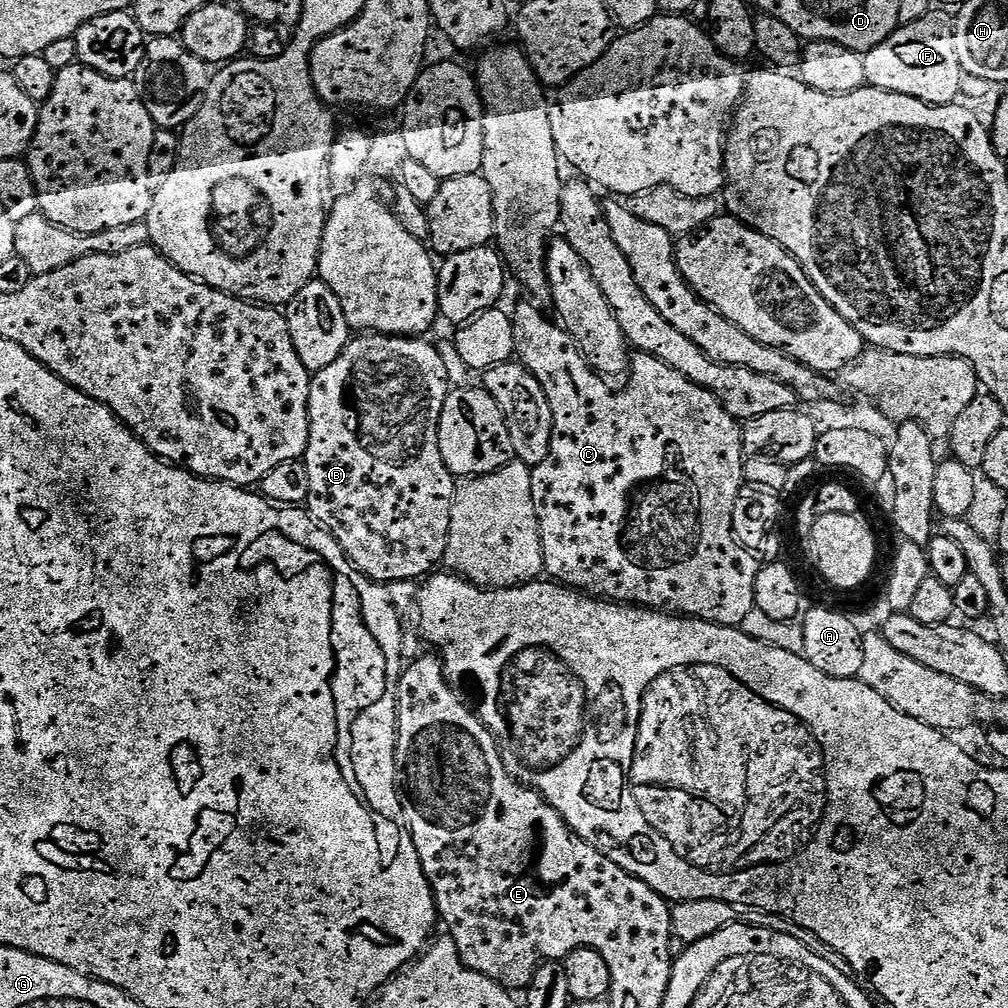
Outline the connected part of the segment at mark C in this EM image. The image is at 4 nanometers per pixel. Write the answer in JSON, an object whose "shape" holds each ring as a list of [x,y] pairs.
{"shape":[[[518,305],[516,312],[511,313],[511,320],[516,339],[515,355],[519,363],[523,364],[526,370],[530,370],[534,378],[538,378],[542,390],[546,390],[546,398],[552,411],[550,454],[546,454],[543,462],[532,468],[532,497],[540,523],[540,545],[544,547],[544,572],[552,575],[549,577],[553,581],[597,598],[629,606],[663,610],[665,613],[679,614],[685,618],[708,620],[712,624],[743,625],[746,614],[750,614],[750,610],[756,607],[754,582],[761,565],[756,564],[755,558],[752,557],[755,555],[749,549],[743,548],[732,533],[734,502],[746,483],[743,431],[738,421],[724,409],[723,402],[717,396],[710,394],[710,390],[690,382],[690,378],[678,374],[678,370],[666,366],[666,362],[650,354],[636,352],[630,360],[630,375],[627,377],[629,380],[624,392],[612,392],[611,386],[608,385],[611,383],[589,366],[563,327],[556,322],[551,324],[534,305]]]}

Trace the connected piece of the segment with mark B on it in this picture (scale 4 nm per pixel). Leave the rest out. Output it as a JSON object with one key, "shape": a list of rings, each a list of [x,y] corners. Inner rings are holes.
{"shape":[[[360,334],[357,338],[349,339],[342,354],[326,366],[326,370],[312,376],[310,386],[310,402],[308,403],[308,419],[310,420],[310,434],[308,448],[304,451],[302,461],[308,467],[310,476],[310,490],[306,501],[307,511],[311,519],[327,528],[337,542],[341,544],[349,560],[356,565],[357,570],[364,576],[369,576],[377,584],[391,586],[396,581],[419,581],[437,571],[436,567],[444,564],[446,546],[450,538],[450,522],[452,521],[452,507],[456,501],[458,491],[457,477],[442,462],[442,450],[438,450],[438,426],[442,418],[442,406],[446,402],[450,391],[448,371],[439,347],[428,338],[413,338],[410,336],[385,336],[383,334]]]}

